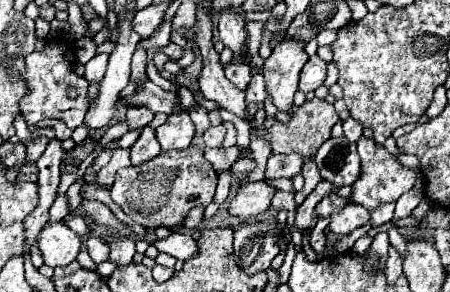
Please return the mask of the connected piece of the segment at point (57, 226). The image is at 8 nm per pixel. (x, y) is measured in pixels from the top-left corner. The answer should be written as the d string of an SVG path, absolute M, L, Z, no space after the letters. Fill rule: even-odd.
M49 223L39 233L39 249L45 265L63 267L77 259L81 251L81 237L63 223Z

